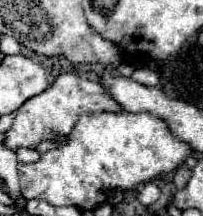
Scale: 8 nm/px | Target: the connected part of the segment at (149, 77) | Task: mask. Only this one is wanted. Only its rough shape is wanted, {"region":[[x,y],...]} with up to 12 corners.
{"region":[[146,67],[136,69],[130,79],[148,87],[158,85],[158,75]]}

